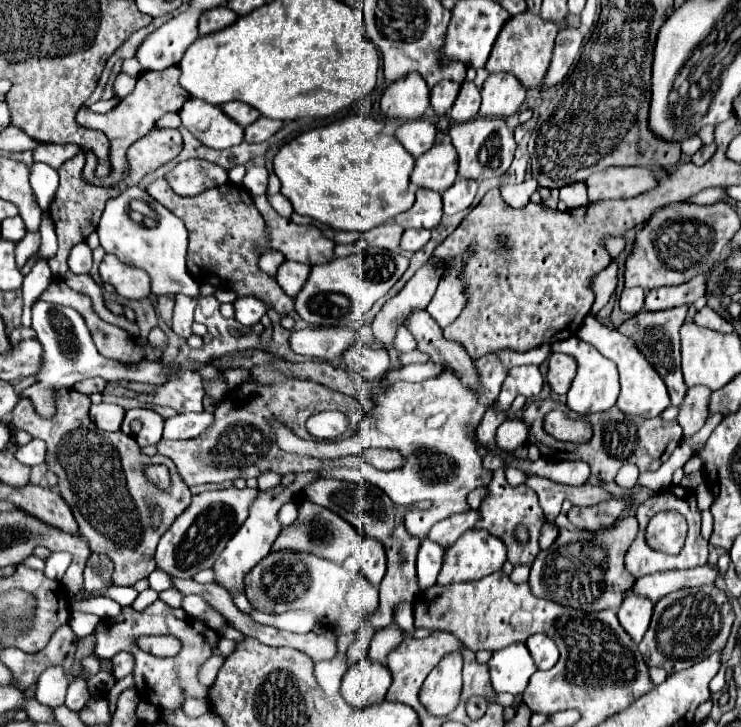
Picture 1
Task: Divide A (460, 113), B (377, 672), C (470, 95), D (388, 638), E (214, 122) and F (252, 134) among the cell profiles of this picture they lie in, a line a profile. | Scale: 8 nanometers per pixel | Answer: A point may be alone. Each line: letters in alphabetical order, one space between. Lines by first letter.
A C
B
D
E
F

